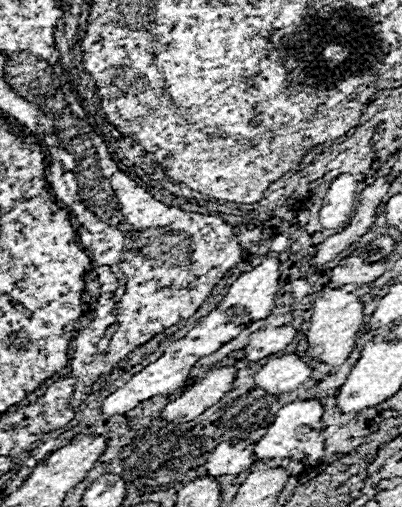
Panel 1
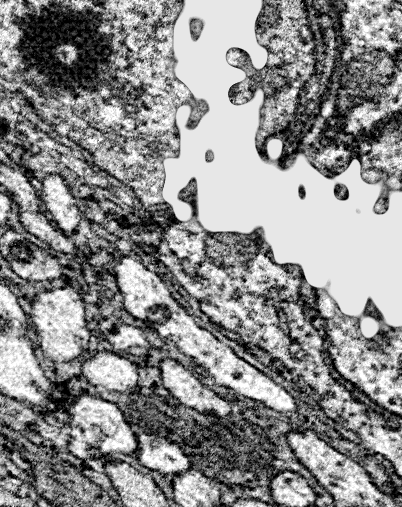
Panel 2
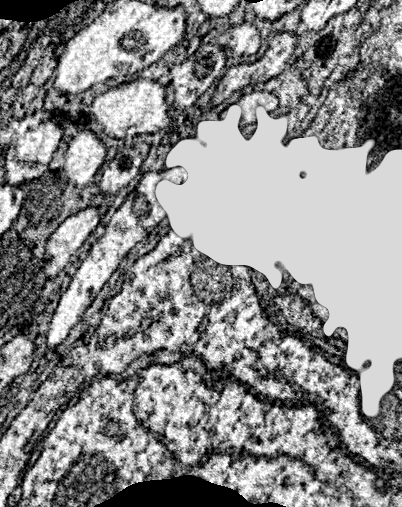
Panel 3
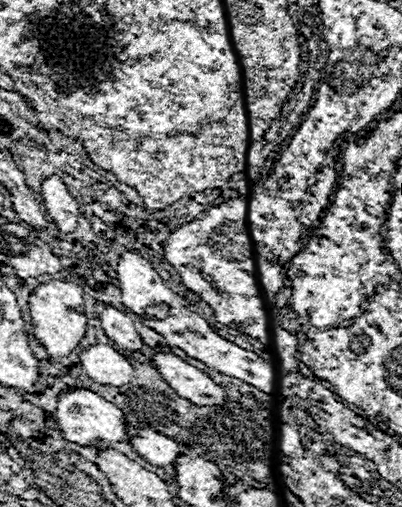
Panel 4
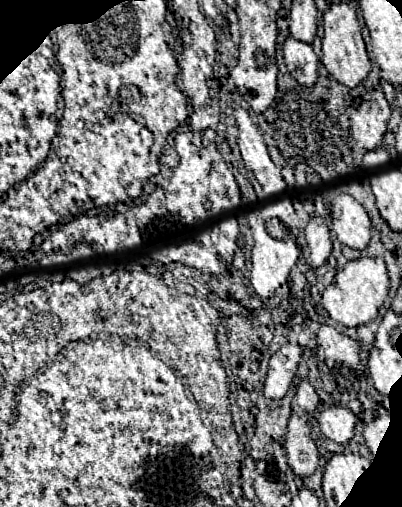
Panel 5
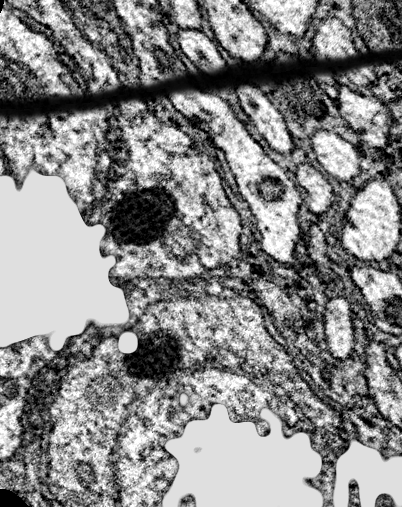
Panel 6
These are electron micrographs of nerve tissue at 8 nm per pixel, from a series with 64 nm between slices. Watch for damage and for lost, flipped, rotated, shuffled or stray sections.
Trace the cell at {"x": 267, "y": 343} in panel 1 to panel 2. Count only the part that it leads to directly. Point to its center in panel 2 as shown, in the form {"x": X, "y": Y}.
{"x": 123, "y": 337}

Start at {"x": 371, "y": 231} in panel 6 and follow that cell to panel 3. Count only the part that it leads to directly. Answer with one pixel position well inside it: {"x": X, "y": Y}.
{"x": 138, "y": 108}

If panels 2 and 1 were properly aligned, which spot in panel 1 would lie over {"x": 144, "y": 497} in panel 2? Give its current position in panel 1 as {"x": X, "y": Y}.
{"x": 257, "y": 497}

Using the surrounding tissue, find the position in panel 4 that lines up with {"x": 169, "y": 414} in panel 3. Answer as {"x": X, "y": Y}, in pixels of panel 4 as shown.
{"x": 346, "y": 290}

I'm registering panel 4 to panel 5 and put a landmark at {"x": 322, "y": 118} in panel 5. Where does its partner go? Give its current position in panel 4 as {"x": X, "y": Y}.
{"x": 233, "y": 446}

